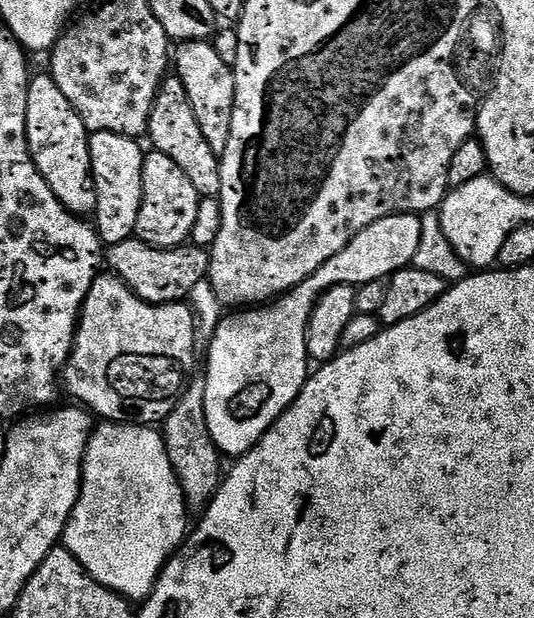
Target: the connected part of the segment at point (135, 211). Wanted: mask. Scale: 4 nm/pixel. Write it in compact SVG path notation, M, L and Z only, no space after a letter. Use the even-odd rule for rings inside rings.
M96 131L90 136L90 156L94 188L98 198L96 230L103 244L119 243L131 238L136 232L136 221L140 217L142 204L143 144L116 133Z

